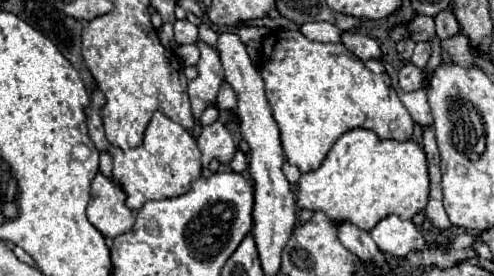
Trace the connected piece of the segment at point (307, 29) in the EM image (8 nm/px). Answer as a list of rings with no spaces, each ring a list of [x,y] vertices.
[[[304,23],[300,25],[300,33],[310,41],[322,41],[322,43],[340,41],[340,29],[336,29],[336,25],[332,23]]]

